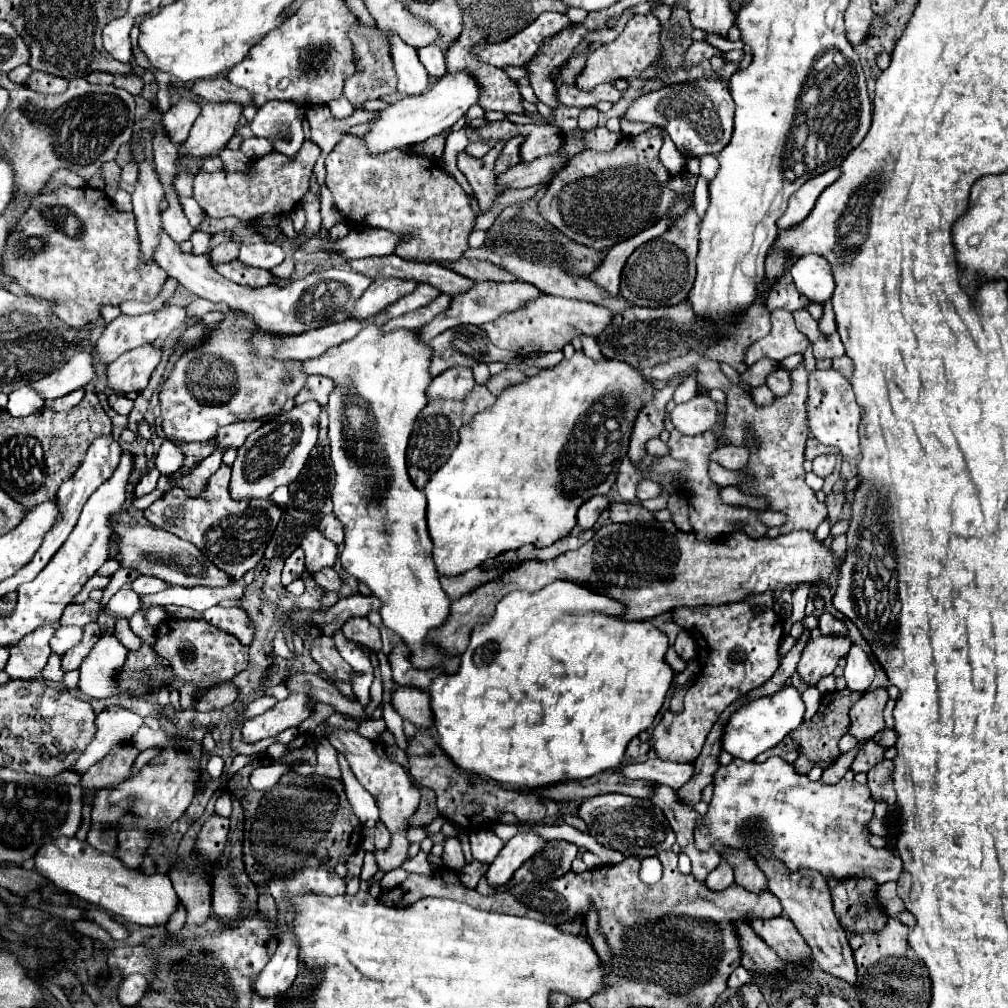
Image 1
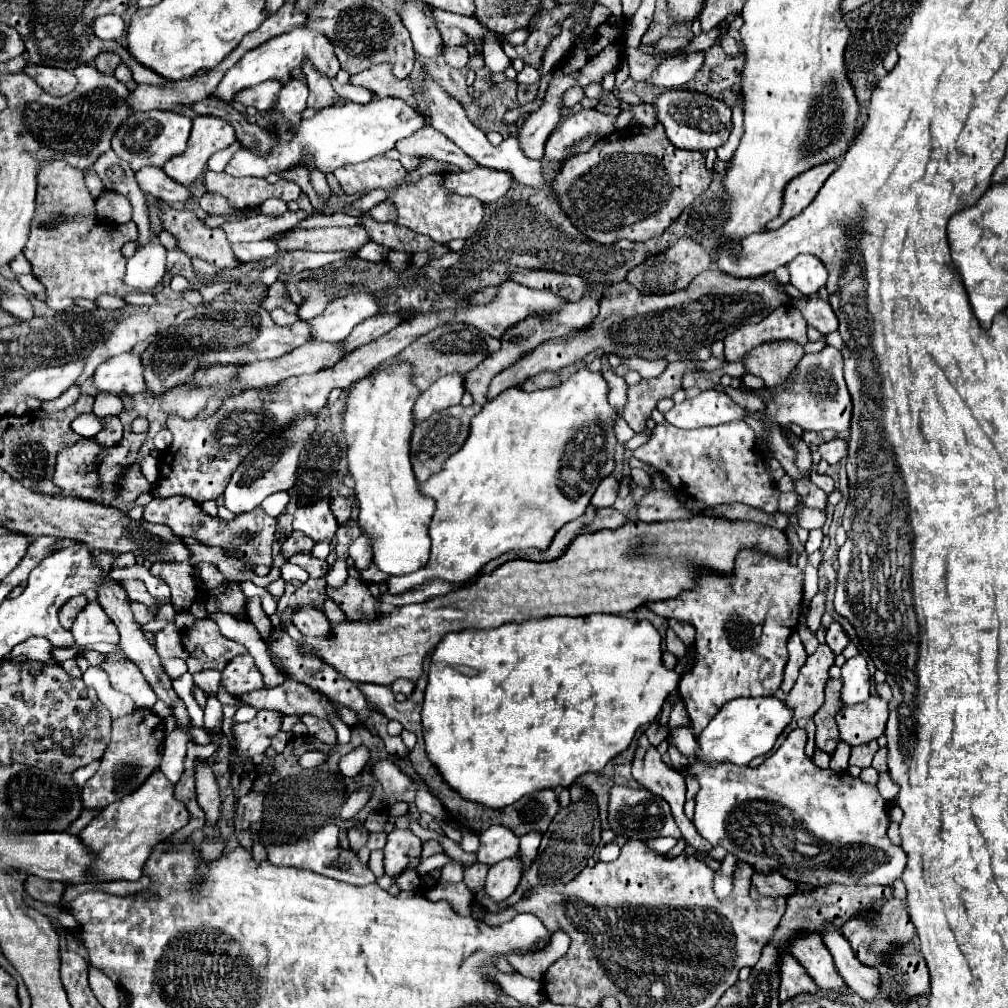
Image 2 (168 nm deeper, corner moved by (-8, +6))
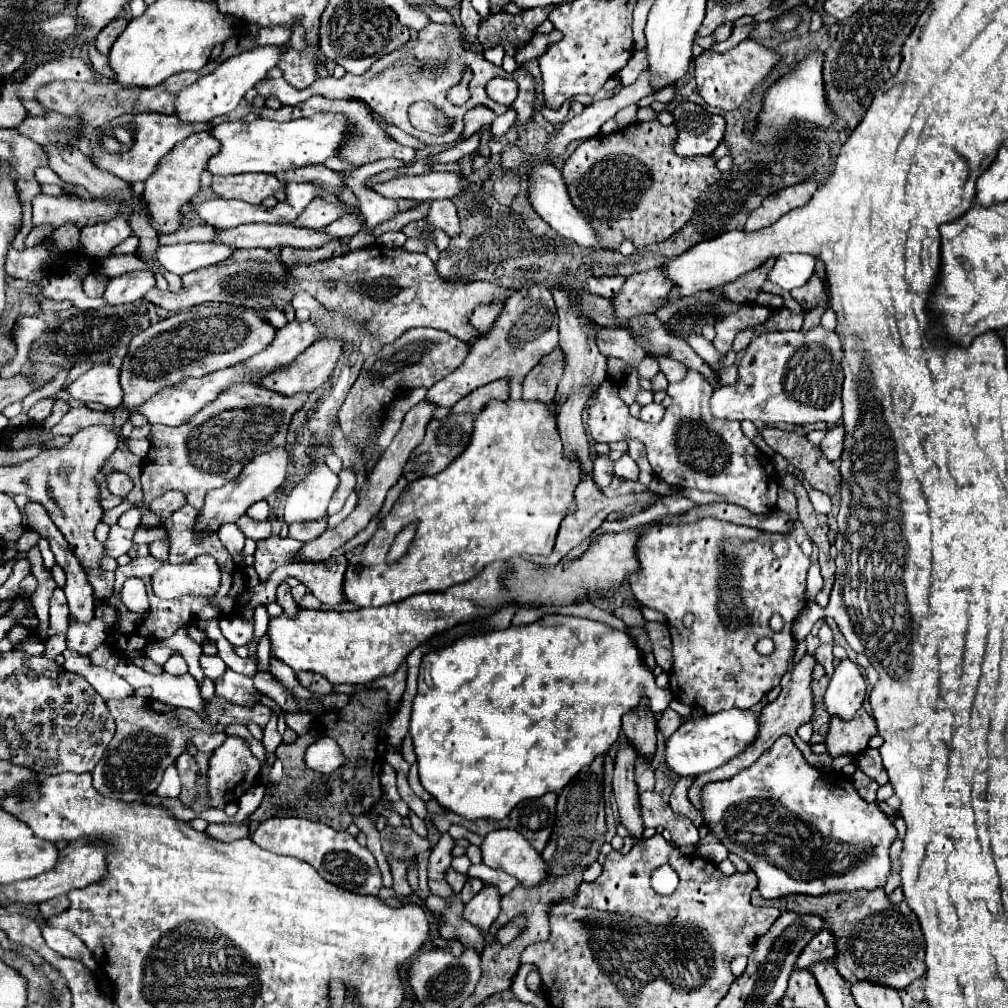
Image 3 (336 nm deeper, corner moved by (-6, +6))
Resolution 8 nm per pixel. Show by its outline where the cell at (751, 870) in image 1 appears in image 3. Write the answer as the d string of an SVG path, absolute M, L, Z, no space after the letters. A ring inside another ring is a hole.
M755 889L751 893L753 905L779 907L779 911L797 911L799 915L823 915L827 929L837 937L839 955L833 959L837 971L847 981L873 981L893 989L903 989L925 973L925 943L919 921L907 903L891 903L883 889L825 893L825 895L787 895L779 899L763 899Z

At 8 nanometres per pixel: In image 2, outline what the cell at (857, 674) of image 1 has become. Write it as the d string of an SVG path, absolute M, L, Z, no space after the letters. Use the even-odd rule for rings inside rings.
M863 655L845 661L845 665L841 667L841 683L841 703L845 707L853 707L869 699L871 673L867 669L867 659Z

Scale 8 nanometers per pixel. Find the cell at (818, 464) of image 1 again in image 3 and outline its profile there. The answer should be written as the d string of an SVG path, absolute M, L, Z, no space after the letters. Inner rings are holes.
M833 427L827 431L825 439L821 441L821 451L827 457L827 461L837 461L843 451L843 427Z

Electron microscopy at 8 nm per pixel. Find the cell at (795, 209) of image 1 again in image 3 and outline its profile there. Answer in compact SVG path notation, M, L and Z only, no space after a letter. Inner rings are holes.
M803 181L803 183L797 183L797 185L791 185L791 187L785 187L781 191L777 191L775 195L769 195L759 209L755 209L747 223L745 223L745 231L759 231L763 227L769 227L773 225L777 219L781 219L785 213L789 213L791 209L797 209L797 207L803 207L813 191L819 187L817 181Z

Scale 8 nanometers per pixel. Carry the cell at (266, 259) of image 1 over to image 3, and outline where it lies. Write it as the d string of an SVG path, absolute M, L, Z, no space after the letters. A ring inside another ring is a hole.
M177 243L169 247L159 247L155 257L167 271L175 275L185 275L189 271L225 261L235 251L235 247L225 243Z

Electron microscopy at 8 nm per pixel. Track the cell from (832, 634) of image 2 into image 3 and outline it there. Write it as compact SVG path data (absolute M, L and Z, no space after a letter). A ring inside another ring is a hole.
M833 643L819 645L815 651L815 659L817 659L817 663L821 663L825 667L827 675L831 675L831 671L833 671Z

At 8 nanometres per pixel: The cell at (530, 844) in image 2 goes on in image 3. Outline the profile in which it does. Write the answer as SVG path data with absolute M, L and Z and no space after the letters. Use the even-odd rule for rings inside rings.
M483 863L479 865L471 865L469 867L469 877L479 877L485 885L495 885L499 889L501 895L507 895L519 881L511 875L507 875L505 871L501 869L491 869L490 867L485 867Z

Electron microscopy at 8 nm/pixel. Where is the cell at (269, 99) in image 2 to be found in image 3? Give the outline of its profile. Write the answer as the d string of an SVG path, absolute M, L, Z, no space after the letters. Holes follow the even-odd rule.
M431 23L431 27L427 27L427 31L421 31L417 37L413 37L407 43L407 47L401 47L399 51L393 51L393 53L381 57L363 75L345 73L343 79L335 79L335 77L317 79L311 87L301 89L301 91L297 91L295 87L291 87L283 77L281 79L263 79L263 83L255 85L255 91L257 91L257 95L261 95L265 99L271 97L271 95L275 95L283 105L297 105L301 101L307 101L313 93L325 95L329 99L363 99L363 101L367 101L371 105L373 111L377 111L379 115L383 115L383 119L387 123L397 125L399 129L403 129L405 133L417 137L419 141L423 141L427 145L437 145L437 143L453 143L453 141L459 139L461 129L463 129L463 115L469 109L473 109L477 105L485 105L485 107L493 109L497 115L501 115L501 113L505 113L509 109L505 105L495 103L487 95L487 91L485 91L487 83L493 77L501 77L501 75L505 79L513 79L519 85L519 95L513 101L513 109L517 111L517 123L525 123L533 115L533 101L535 101L535 83L533 83L533 77L523 67L519 67L515 73L505 73L501 67L489 63L475 47L471 47L471 43L461 35L461 31L457 29L457 25L437 25L437 23ZM465 67L469 67L473 71L473 79L469 83L471 97L469 97L469 101L465 105L457 107L457 105L453 105L453 103L447 101L447 91L461 81L461 71ZM423 99L425 101L433 101L435 99L435 105L439 109L449 111L449 119L453 119L449 131L439 133L439 135L431 135L431 133L415 129L409 123L409 115L407 115L409 105L415 103L415 101L423 101Z

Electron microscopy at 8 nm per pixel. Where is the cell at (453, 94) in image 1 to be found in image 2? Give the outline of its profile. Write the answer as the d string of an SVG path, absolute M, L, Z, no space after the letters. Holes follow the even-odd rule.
M373 99L369 105L357 105L357 103L345 103L345 105L333 105L317 111L313 119L303 119L297 127L289 127L291 139L285 141L279 137L277 129L271 127L269 131L275 135L275 145L269 149L269 153L261 153L259 149L241 147L231 161L225 165L225 173L233 177L267 177L271 173L281 173L287 169L293 169L297 165L313 165L321 173L331 173L341 165L361 163L375 155L383 155L385 151L393 149L399 139L409 137L417 129L425 125L425 117L415 113L405 101L401 99Z

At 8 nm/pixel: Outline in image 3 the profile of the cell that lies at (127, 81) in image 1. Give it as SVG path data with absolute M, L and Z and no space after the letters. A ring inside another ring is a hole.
M91 45L91 49L89 49L89 59L91 59L91 65L93 65L93 69L99 73L99 75L103 75L103 77L107 77L107 79L113 79L113 69L109 67L109 59L105 57L105 55L101 55L93 45Z

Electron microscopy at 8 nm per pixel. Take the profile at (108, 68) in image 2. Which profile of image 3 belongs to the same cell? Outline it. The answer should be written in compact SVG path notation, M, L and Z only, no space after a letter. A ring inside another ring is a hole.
M119 17L119 19L113 19L107 27L101 29L101 33L97 35L95 39L95 47L103 53L103 55L109 55L109 47L115 43L115 39L123 33L123 29L127 27L127 19L125 17Z

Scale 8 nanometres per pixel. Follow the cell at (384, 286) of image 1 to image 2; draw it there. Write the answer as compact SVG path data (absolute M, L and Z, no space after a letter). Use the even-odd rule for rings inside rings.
M349 293L335 299L325 307L317 319L307 319L313 339L311 341L341 341L345 339L355 325L377 315L379 305L373 295L367 293Z

